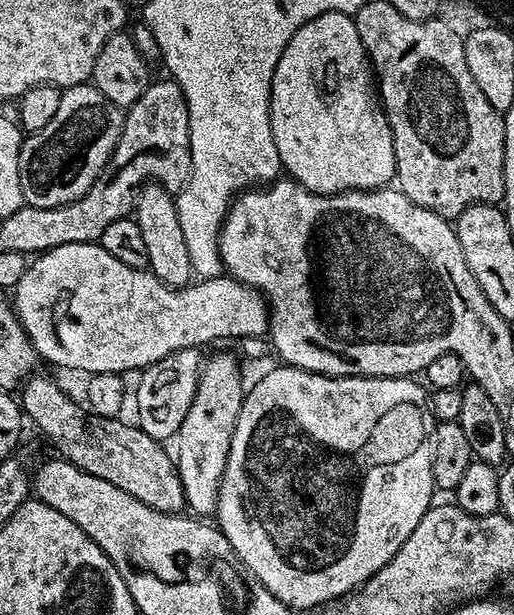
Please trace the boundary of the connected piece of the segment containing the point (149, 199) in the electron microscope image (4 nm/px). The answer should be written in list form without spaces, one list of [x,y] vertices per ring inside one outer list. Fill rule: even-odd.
[[[155,182],[143,185],[136,193],[134,219],[146,242],[146,258],[151,272],[171,288],[187,288],[193,283],[190,253],[186,250],[186,238],[182,238],[182,225],[178,222],[175,195]]]

